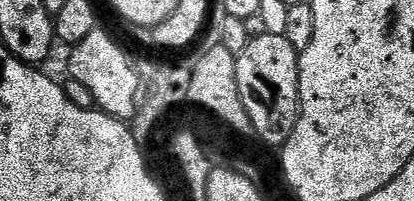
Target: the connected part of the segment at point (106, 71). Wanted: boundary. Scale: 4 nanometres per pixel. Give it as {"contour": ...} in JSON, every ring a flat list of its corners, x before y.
{"contour":[[97,29,85,37,85,41,74,44,71,51,70,78,81,81,81,85,93,93,96,108,104,115,111,115,120,121,130,121,135,118,139,78,135,72,135,63,130,59,103,29]]}

